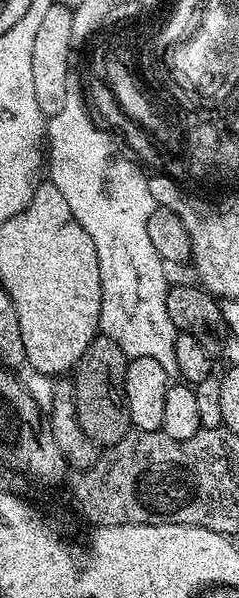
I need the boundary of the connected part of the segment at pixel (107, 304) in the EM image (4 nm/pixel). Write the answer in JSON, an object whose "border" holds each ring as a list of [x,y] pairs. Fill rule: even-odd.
{"border":[[[60,186],[67,208],[79,220],[83,232],[91,236],[95,252],[99,256],[99,276],[101,277],[101,329],[106,338],[115,340],[126,359],[151,356],[151,360],[163,364],[171,376],[177,374],[175,364],[175,340],[178,330],[167,316],[167,292],[170,279],[165,279],[166,263],[161,261],[159,252],[151,248],[147,237],[147,216],[153,210],[129,210],[129,204],[101,202],[105,194],[89,192],[95,188],[81,186]]]}

